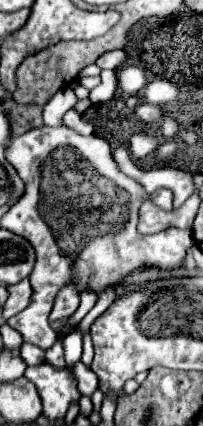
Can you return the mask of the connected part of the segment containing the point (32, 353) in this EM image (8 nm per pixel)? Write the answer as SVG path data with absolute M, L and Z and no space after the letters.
M22 344L20 346L20 356L26 362L26 366L36 366L36 364L44 364L44 350L40 350L34 344Z

